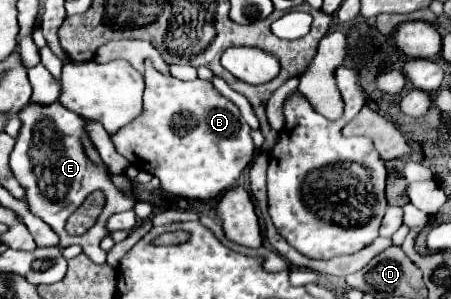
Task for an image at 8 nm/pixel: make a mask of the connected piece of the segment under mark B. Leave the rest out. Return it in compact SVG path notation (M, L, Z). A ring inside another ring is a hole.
M152 65L146 67L144 79L144 109L134 121L130 121L126 127L112 135L116 151L130 163L138 165L140 171L148 171L158 177L162 191L168 195L202 201L212 199L222 191L228 191L242 175L244 167L254 159L256 151L250 137L250 127L244 123L244 119L240 119L238 107L226 97L222 97L210 81L180 81L172 75L156 71Z

